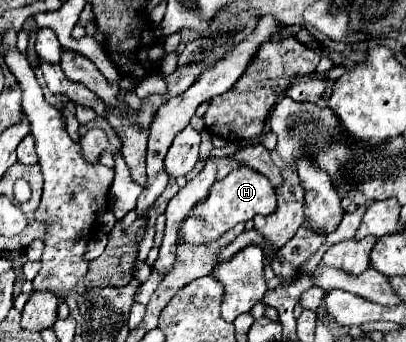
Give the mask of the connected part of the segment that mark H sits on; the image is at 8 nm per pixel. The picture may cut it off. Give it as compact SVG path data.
M237 167L225 179L213 185L207 199L203 199L191 209L189 217L181 227L181 237L185 243L191 245L207 245L219 239L225 231L233 229L237 223L253 219L255 215L271 215L275 207L275 191L269 179L251 167Z

